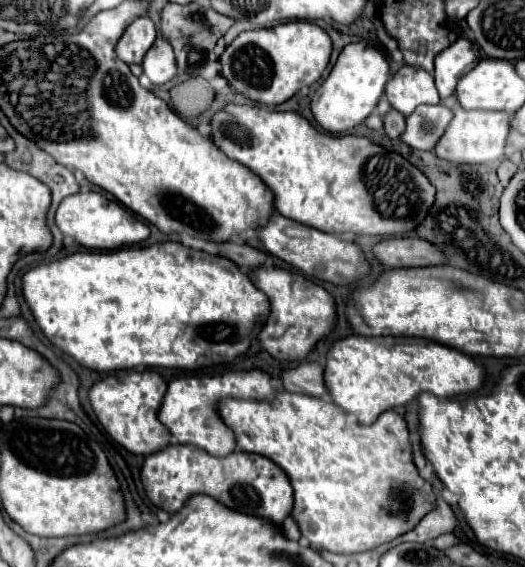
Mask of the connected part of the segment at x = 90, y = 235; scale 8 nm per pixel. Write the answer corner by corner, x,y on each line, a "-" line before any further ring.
95,191
75,193
67,199
63,199
63,203
57,209
55,219
57,219
57,225
63,235
77,239
77,243
81,243
87,249
119,249
125,245
141,243
151,233
149,225
139,221
135,213
131,213
119,201
115,201
103,193
95,193

